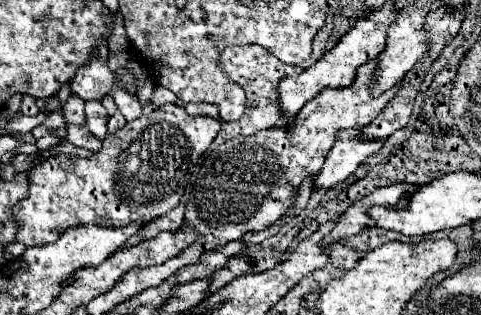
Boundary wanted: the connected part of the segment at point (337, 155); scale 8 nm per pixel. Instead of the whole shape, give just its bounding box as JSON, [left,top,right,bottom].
[313,130,383,188]

